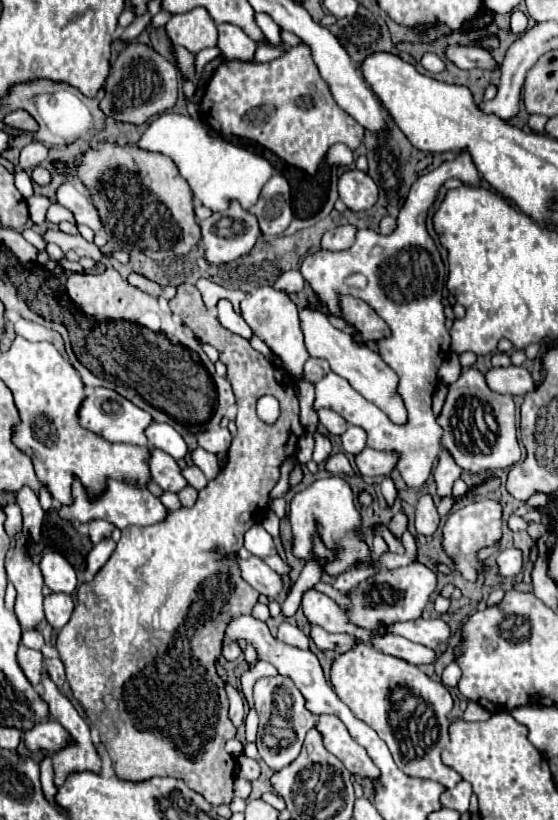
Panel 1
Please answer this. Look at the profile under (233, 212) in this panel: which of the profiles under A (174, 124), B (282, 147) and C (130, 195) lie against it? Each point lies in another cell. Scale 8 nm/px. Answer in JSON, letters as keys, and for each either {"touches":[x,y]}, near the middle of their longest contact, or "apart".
{"A":{"touches":[229,204]},"B":"apart","C":{"touches":[200,231]}}

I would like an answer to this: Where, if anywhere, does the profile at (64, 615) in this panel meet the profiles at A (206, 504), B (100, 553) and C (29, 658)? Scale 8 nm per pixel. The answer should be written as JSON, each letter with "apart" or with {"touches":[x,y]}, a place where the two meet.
{"A":{"touches":[70,617]},"B":"apart","C":"apart"}

